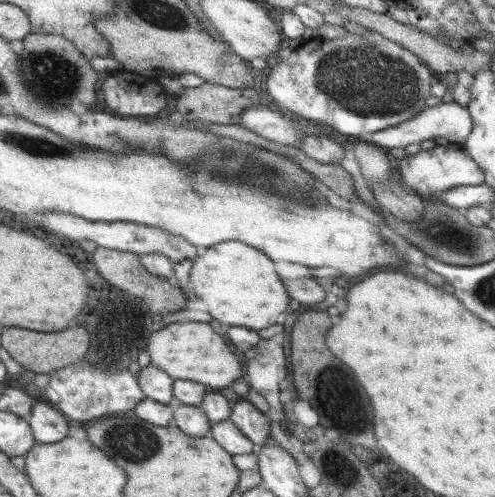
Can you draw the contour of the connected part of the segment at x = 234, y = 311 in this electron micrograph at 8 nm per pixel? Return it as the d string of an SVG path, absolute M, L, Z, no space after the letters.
M225 241L213 245L205 255L197 257L189 279L195 295L209 307L213 319L229 326L259 331L277 323L277 317L289 310L290 295L275 272L274 261L265 253L240 241Z

